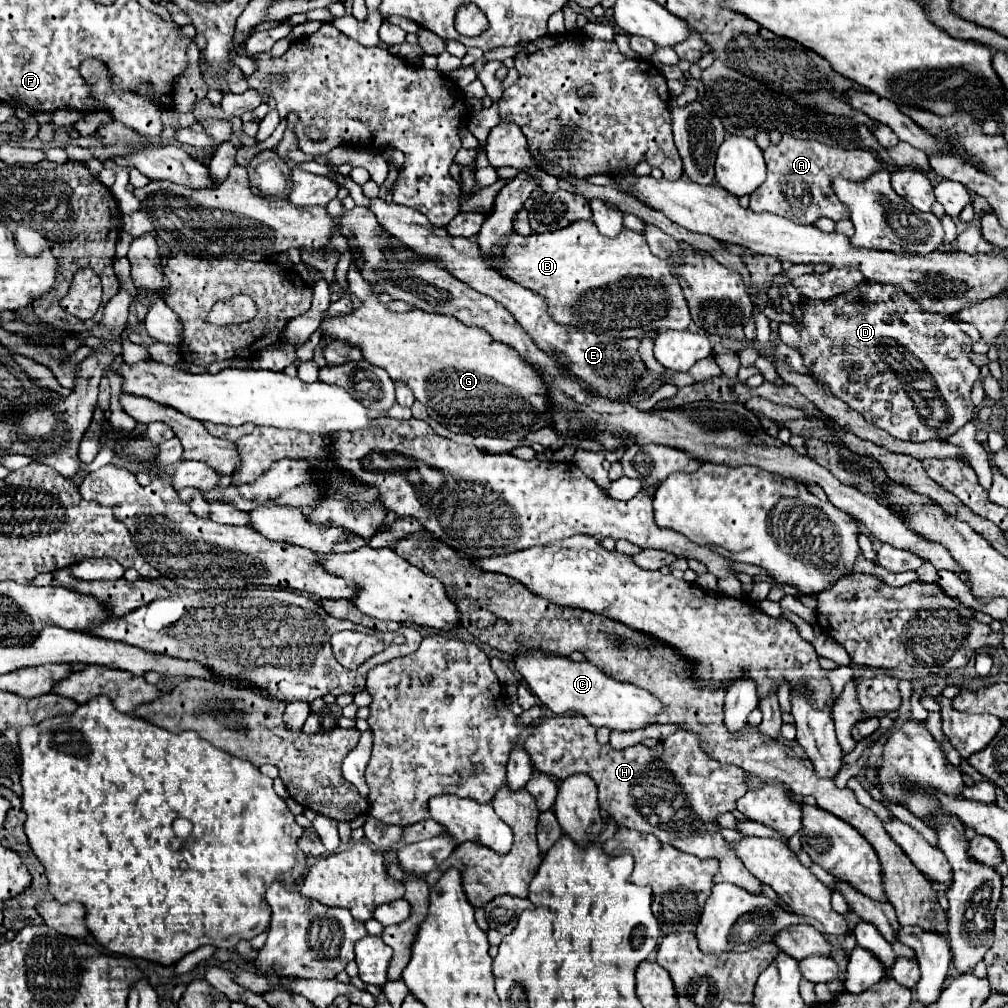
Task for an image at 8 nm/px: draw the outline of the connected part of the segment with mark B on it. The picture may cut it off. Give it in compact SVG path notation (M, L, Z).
M575 221L565 229L549 233L531 233L527 237L511 233L507 245L503 245L503 257L507 257L507 279L539 293L547 301L547 313L559 325L609 335L611 339L643 339L649 331L687 329L691 323L679 281L671 275L671 263L655 257L641 233L623 229L619 237L607 239L595 229L593 221Z

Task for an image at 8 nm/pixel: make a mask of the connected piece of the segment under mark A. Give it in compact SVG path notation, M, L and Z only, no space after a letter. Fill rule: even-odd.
M783 135L779 145L769 145L765 151L767 181L751 193L749 209L755 213L773 213L787 217L799 225L811 225L821 217L841 221L849 219L849 209L837 199L833 191L833 179L843 177L853 183L863 183L873 173L881 171L883 165L871 151L863 149L837 149L819 141L801 141L791 135Z

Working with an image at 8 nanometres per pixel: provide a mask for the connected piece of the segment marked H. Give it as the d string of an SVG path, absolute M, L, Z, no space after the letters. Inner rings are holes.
M563 715L563 717L551 717L545 719L539 727L535 727L531 731L531 735L525 739L523 743L525 751L531 755L531 761L535 765L537 771L547 773L547 775L555 775L559 779L567 779L569 775L575 773L587 773L595 785L597 785L597 793L599 793L599 805L601 809L609 811L611 817L627 829L635 829L641 833L651 833L655 835L661 843L667 843L683 853L695 855L699 859L717 859L719 861L719 871L715 875L715 883L735 883L751 893L761 893L763 891L763 883L753 877L747 867L739 861L739 857L733 853L733 849L727 847L727 841L721 837L719 833L719 823L715 821L717 815L733 811L735 809L735 801L739 797L743 797L743 793L747 791L745 787L745 773L743 769L735 767L735 765L727 765L727 763L719 763L713 757L709 757L701 745L699 745L699 737L695 733L685 733L685 731L677 731L673 735L669 735L665 741L661 741L655 749L649 749L645 745L635 745L623 751L613 751L609 745L601 745L595 739L595 727L591 727L583 715Z

